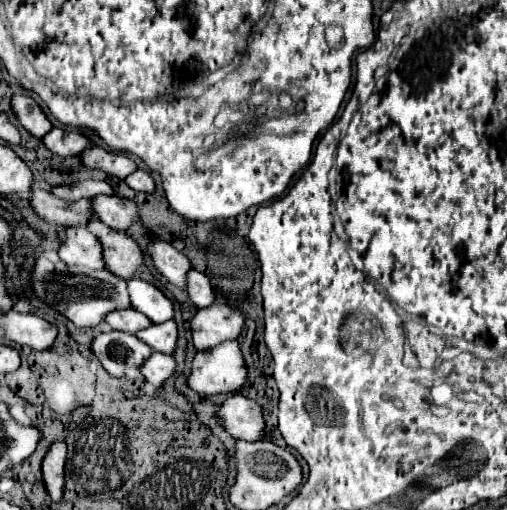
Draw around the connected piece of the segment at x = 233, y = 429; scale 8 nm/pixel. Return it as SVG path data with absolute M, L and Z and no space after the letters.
M232 395L230 399L226 399L218 415L228 433L236 439L254 443L264 437L266 423L262 417L262 407L244 395Z

